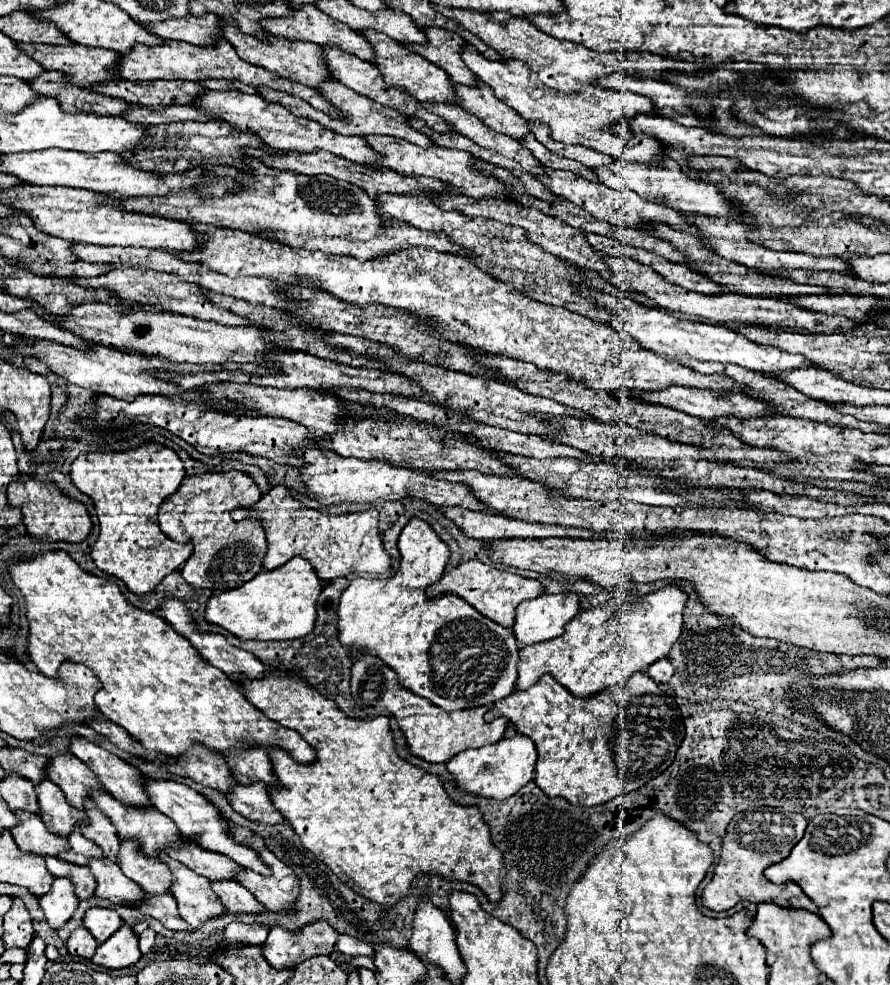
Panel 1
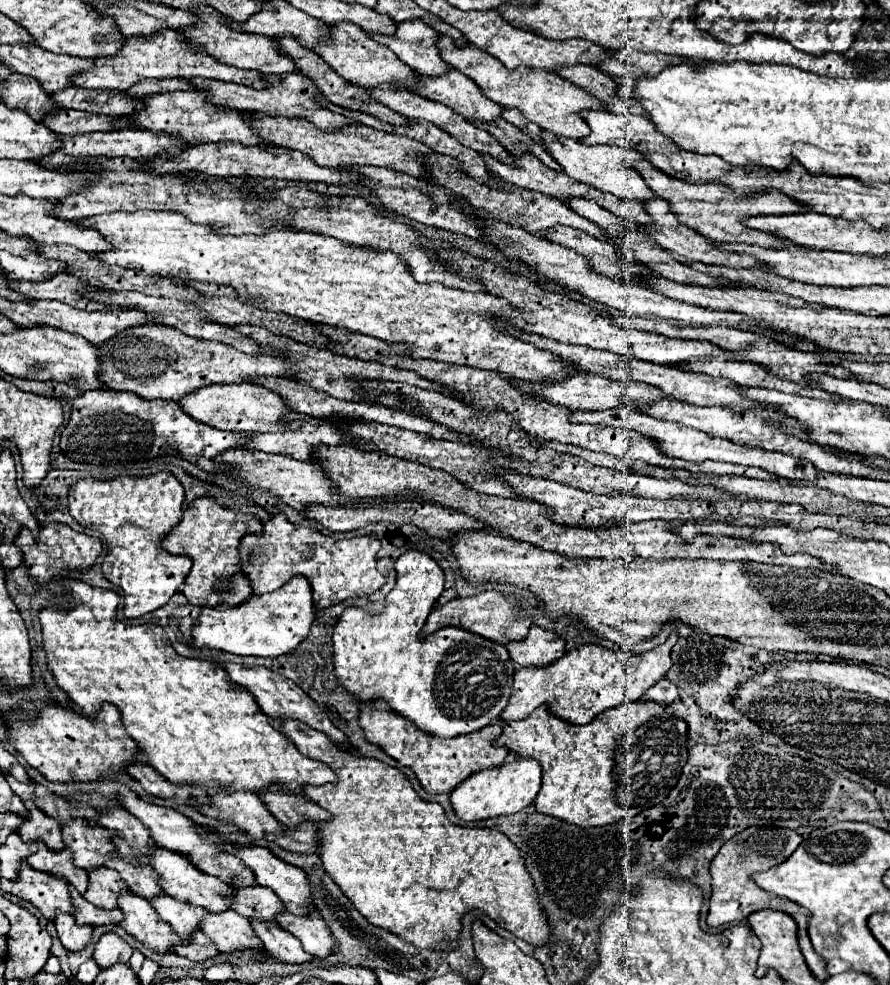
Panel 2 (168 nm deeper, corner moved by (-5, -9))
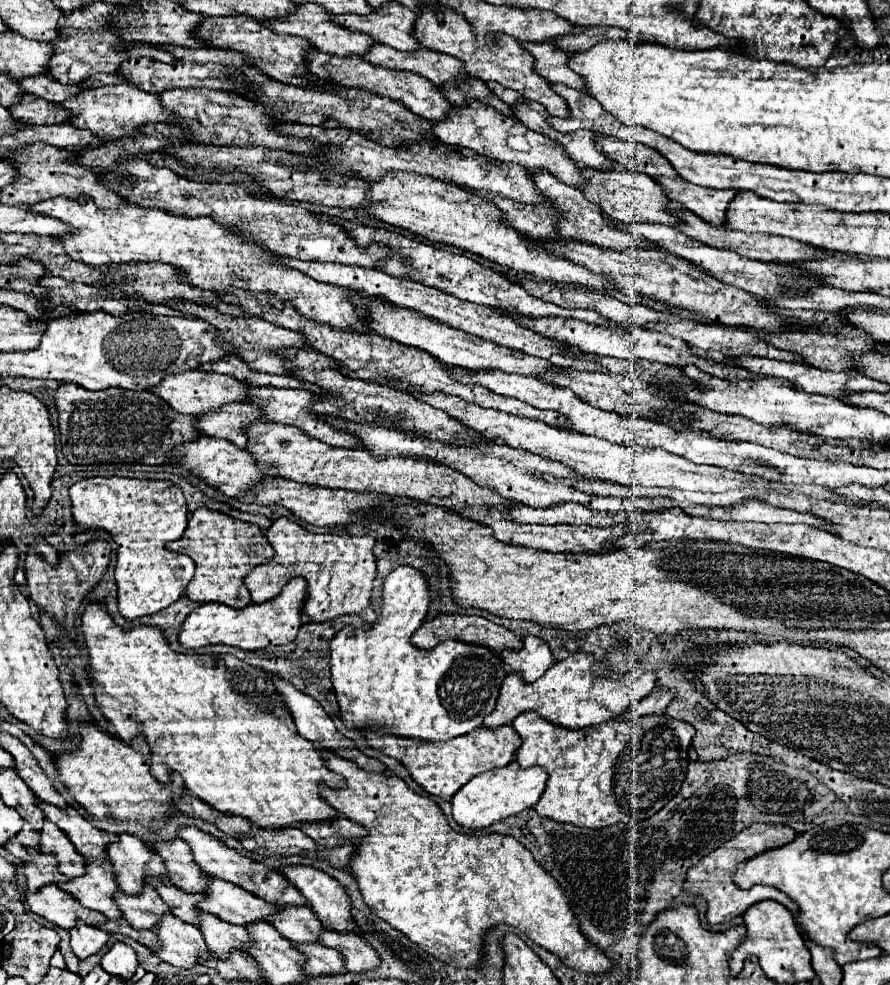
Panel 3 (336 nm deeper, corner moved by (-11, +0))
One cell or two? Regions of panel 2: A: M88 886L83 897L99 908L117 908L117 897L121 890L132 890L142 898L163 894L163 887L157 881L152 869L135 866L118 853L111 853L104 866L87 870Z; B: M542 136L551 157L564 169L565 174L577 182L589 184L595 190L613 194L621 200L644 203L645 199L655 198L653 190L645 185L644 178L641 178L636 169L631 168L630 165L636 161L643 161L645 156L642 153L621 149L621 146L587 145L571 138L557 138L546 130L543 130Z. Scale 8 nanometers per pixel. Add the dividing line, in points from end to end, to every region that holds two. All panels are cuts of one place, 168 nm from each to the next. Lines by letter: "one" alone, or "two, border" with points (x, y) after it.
A: two, border (105, 866), (114, 869), (128, 888)
B: one

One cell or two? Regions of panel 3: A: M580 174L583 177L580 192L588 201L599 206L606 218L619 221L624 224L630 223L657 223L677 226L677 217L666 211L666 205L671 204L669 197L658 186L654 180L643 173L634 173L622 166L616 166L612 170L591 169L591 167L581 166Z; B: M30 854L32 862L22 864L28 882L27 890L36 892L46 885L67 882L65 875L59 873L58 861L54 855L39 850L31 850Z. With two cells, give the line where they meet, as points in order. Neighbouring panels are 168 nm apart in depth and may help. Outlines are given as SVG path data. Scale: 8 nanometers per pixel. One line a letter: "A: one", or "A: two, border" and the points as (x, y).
A: one
B: one

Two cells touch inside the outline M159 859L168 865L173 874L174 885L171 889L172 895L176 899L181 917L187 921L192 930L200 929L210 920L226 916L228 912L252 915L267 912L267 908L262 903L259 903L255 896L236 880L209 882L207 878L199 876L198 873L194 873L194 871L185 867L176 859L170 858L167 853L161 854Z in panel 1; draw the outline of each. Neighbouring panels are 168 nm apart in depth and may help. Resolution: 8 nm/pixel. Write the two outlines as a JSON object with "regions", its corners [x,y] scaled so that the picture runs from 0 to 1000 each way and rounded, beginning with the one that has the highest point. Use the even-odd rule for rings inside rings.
{"regions":[[[[188,866],[181,867],[180,873],[187,876],[194,887],[196,898],[192,906],[197,911],[203,931],[212,940],[225,943],[236,934],[254,930],[252,917],[238,903],[233,891],[224,889]]],[[[265,893],[242,894],[237,895],[237,899],[257,927],[290,929],[300,926],[300,922],[291,917],[287,910]]]]}

